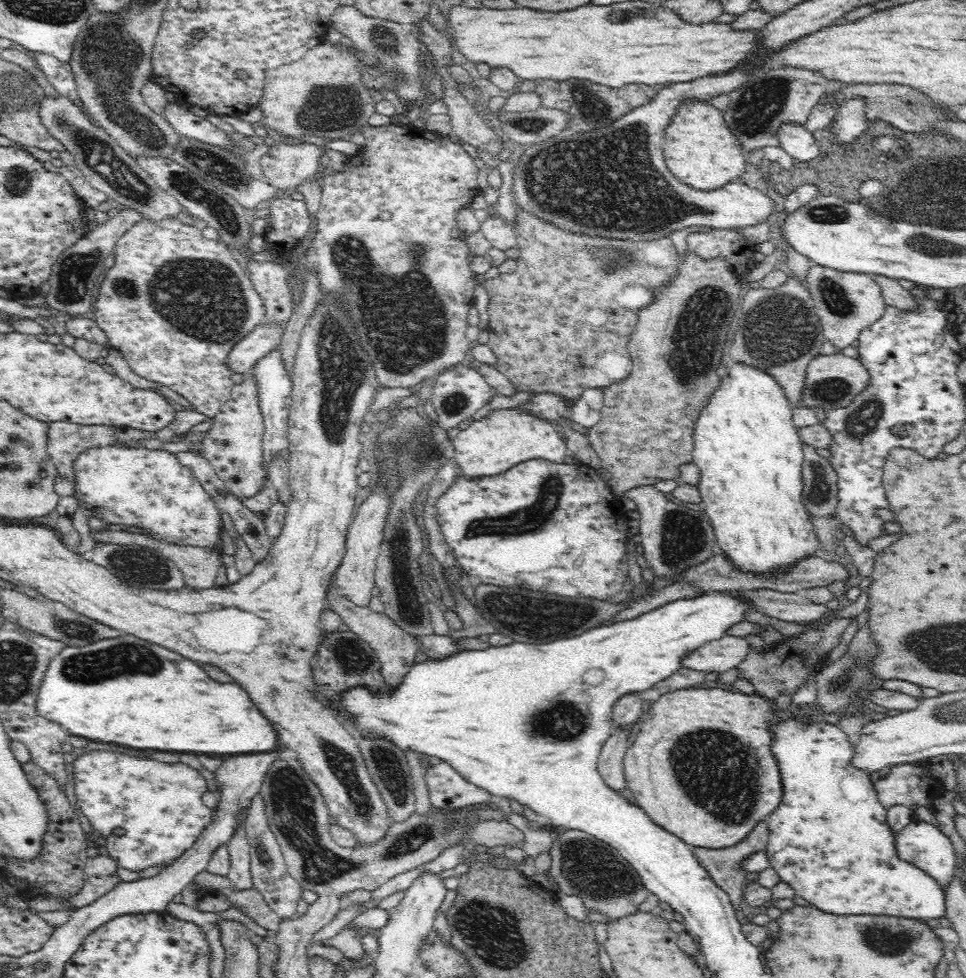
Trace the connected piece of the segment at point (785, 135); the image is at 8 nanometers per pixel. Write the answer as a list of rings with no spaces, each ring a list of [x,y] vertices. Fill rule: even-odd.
[[[786,123],[777,131],[777,138],[782,150],[794,161],[812,161],[819,155],[812,133],[803,124]]]

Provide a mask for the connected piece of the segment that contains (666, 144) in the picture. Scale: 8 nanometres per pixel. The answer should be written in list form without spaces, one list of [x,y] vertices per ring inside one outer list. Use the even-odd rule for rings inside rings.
[[[688,100],[680,104],[677,113],[666,124],[662,134],[662,146],[660,146],[665,168],[674,174],[680,182],[699,191],[707,191],[724,186],[726,182],[738,180],[745,171],[745,159],[743,149],[736,137],[728,130],[722,121],[723,112],[708,102]]]

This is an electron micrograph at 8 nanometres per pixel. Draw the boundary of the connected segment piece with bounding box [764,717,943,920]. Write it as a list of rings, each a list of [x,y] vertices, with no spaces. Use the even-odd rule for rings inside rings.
[[[791,717],[789,719],[783,718],[775,726],[774,731],[775,735],[772,740],[771,751],[778,765],[782,792],[780,794],[780,802],[764,818],[768,827],[768,836],[766,836],[764,849],[769,866],[776,870],[781,880],[788,883],[794,889],[795,894],[826,912],[835,912],[836,914],[882,914],[915,920],[943,915],[943,891],[940,891],[940,887],[924,871],[894,855],[894,851],[892,851],[892,833],[890,833],[892,830],[886,827],[884,821],[882,821],[882,818],[884,818],[884,807],[874,797],[874,791],[870,787],[870,782],[872,781],[869,779],[869,774],[859,772],[858,769],[850,767],[846,763],[848,762],[848,756],[850,756],[851,744],[846,741],[844,733],[825,721],[802,724],[797,720],[792,720]]]

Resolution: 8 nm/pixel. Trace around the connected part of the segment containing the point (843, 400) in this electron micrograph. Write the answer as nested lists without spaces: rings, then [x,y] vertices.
[[[837,349],[834,354],[818,354],[808,360],[806,364],[805,383],[801,396],[801,402],[808,408],[824,410],[829,405],[848,404],[858,392],[862,392],[871,381],[870,373],[860,362],[860,359],[846,356]]]

